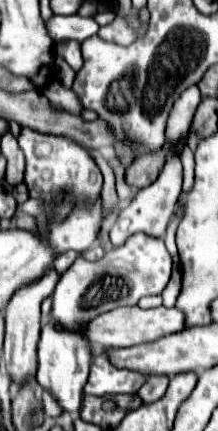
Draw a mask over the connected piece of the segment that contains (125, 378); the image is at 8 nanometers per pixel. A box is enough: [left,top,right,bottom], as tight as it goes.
[84,355,144,395]

